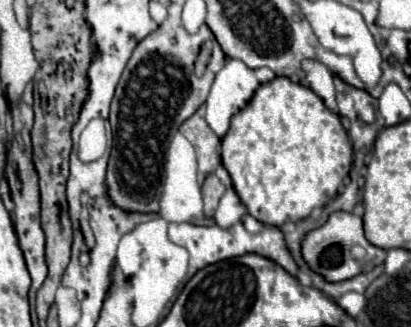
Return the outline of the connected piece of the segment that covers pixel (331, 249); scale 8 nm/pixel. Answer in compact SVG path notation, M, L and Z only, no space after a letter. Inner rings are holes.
M334 212L334 214L330 214L326 224L308 232L304 242L302 242L302 256L304 256L306 264L314 272L322 274L328 282L340 282L340 280L354 278L356 274L370 272L374 266L378 266L386 260L386 254L388 252L384 248L378 248L378 246L374 246L366 240L364 228L362 228L362 218L352 214L352 212ZM356 244L360 244L366 252L366 256L360 258L360 260L352 256L352 248Z

